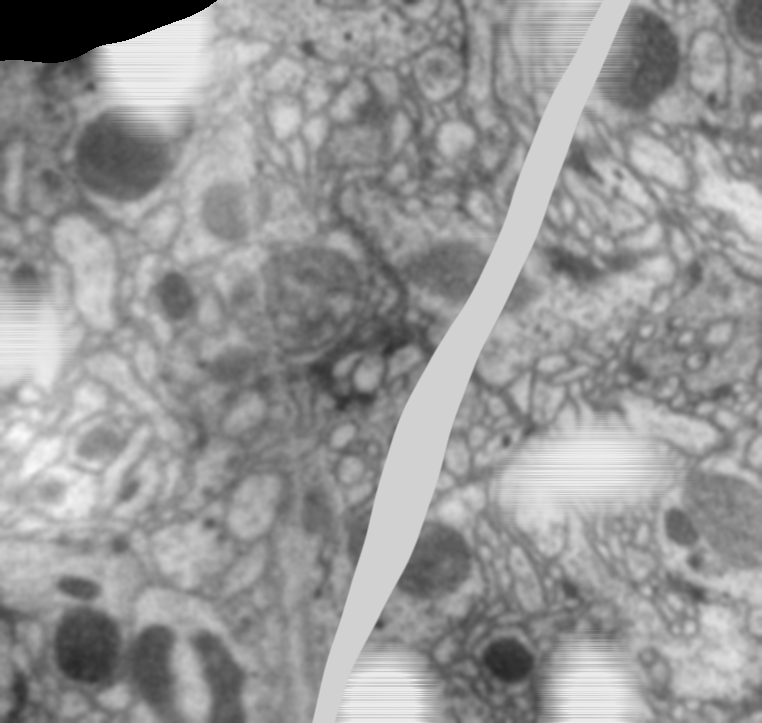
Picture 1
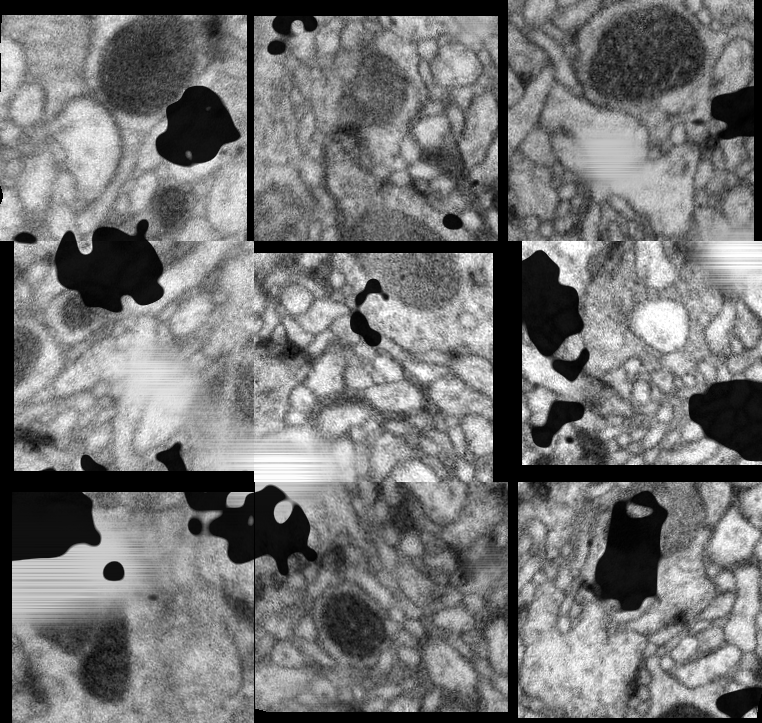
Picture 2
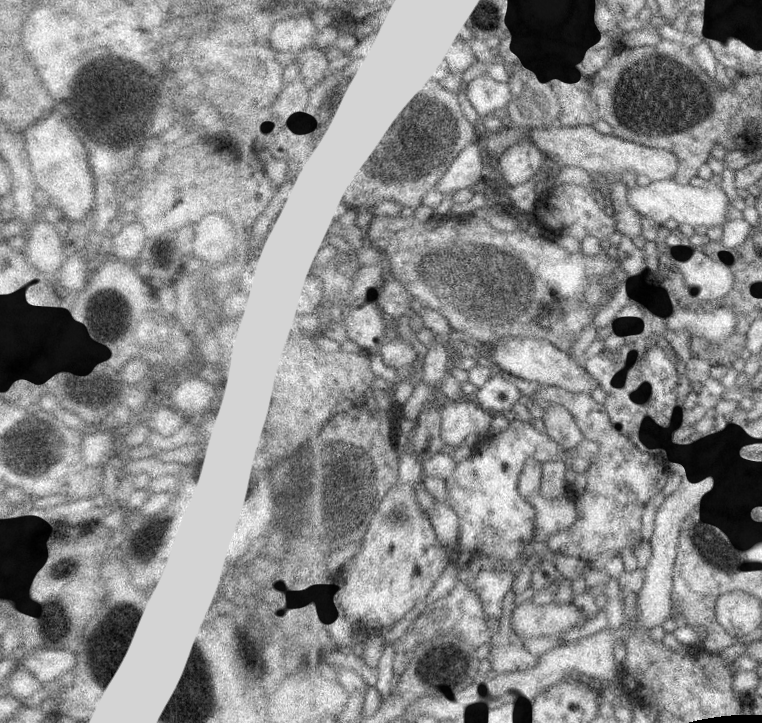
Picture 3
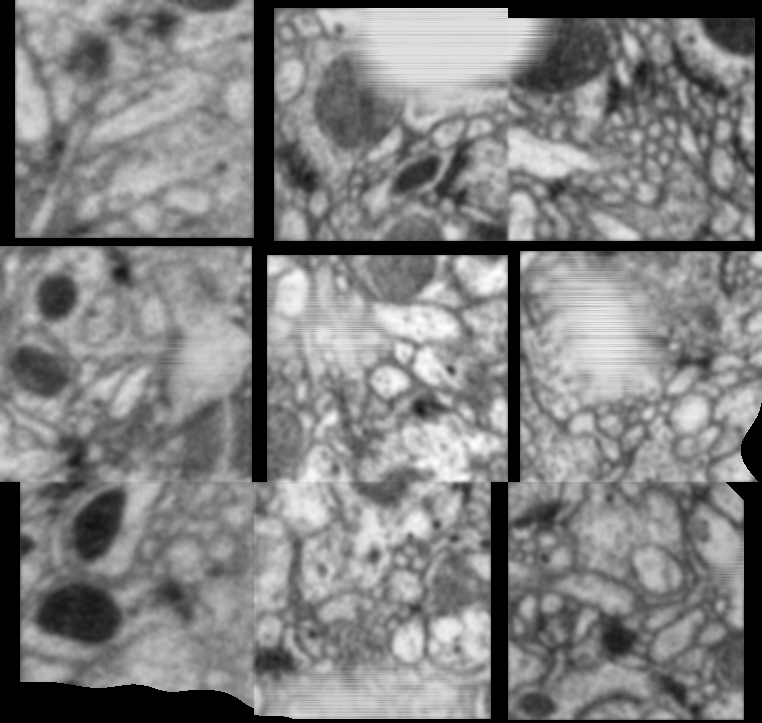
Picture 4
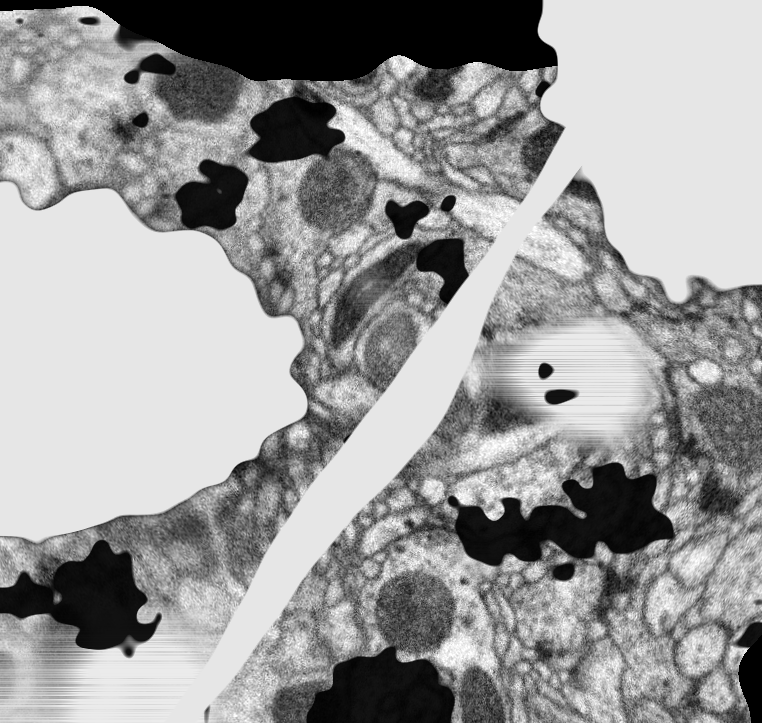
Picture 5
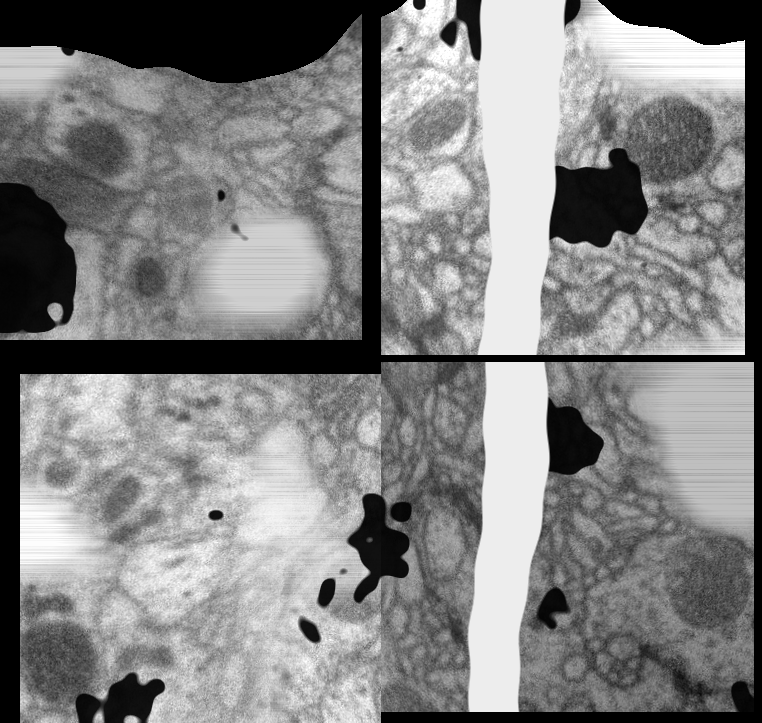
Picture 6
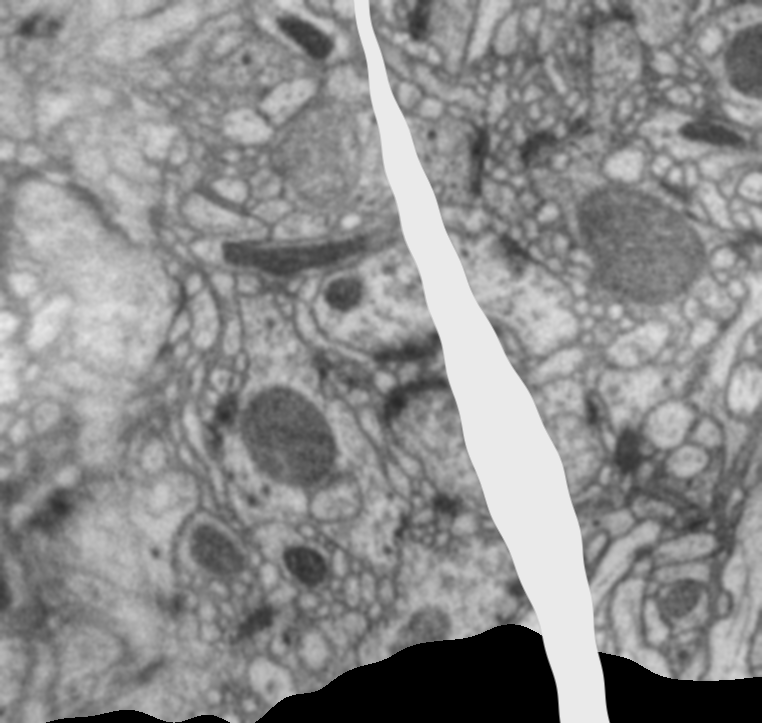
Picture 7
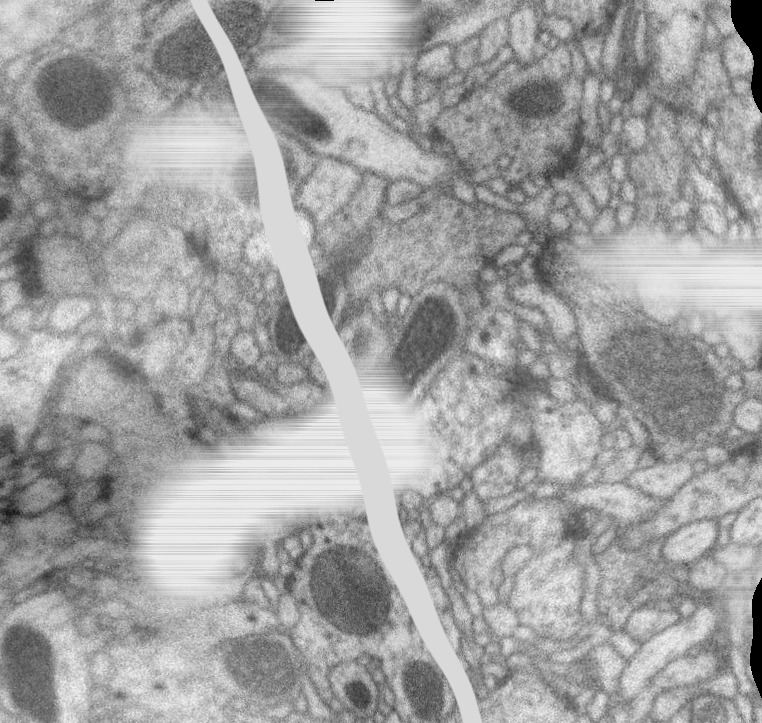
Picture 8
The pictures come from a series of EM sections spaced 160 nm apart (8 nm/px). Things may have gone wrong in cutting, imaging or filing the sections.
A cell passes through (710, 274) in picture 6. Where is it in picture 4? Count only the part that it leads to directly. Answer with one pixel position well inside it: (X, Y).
(512, 147)

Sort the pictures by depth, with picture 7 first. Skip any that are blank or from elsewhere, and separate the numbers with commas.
7, 8, 5, 4, 3, 2, 1, 6

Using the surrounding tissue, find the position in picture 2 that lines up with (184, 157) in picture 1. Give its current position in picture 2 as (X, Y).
(214, 68)

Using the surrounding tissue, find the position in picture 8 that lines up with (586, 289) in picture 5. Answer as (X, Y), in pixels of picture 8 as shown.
(513, 222)

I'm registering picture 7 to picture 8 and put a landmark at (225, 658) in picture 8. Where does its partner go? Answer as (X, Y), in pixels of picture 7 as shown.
(156, 541)

